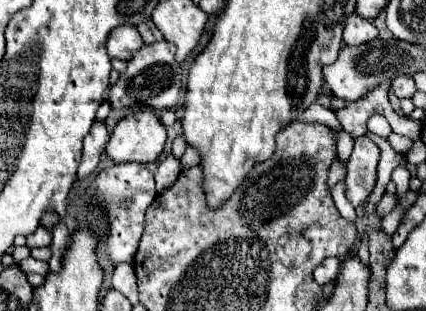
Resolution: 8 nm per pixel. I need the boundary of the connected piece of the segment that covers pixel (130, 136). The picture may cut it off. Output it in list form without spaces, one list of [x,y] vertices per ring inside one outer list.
[[[153,112],[129,114],[111,132],[105,154],[113,162],[153,162],[167,140],[165,128]]]

